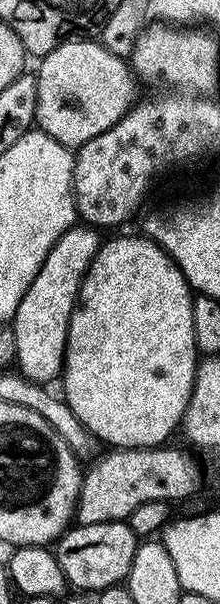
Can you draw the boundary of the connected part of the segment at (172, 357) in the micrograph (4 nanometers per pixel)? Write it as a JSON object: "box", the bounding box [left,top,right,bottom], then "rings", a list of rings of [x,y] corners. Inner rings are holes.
{"box":[62,235,198,449],"rings":[[[147,235],[141,237],[112,237],[101,244],[94,255],[90,267],[84,272],[84,279],[80,282],[80,296],[78,304],[72,310],[72,318],[68,324],[68,338],[64,348],[64,367],[62,382],[64,381],[64,397],[67,408],[71,409],[75,417],[95,435],[96,440],[108,447],[117,449],[154,449],[165,444],[164,441],[172,432],[177,432],[183,422],[184,412],[196,382],[196,366],[198,364],[198,350],[194,339],[194,290],[184,278],[184,273],[160,244]]]}

